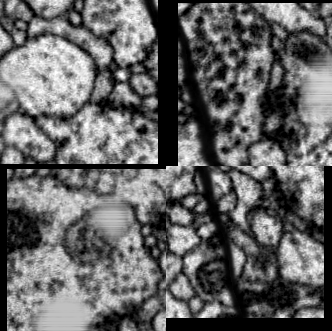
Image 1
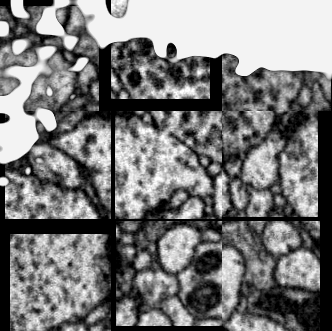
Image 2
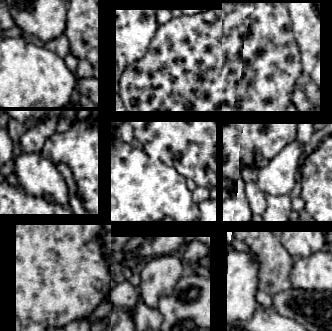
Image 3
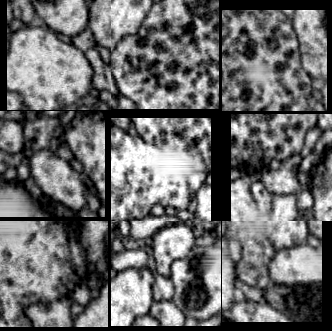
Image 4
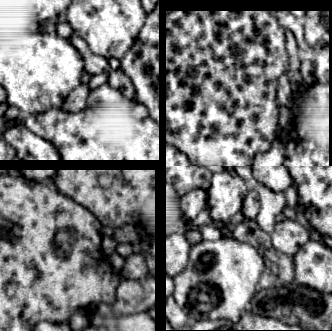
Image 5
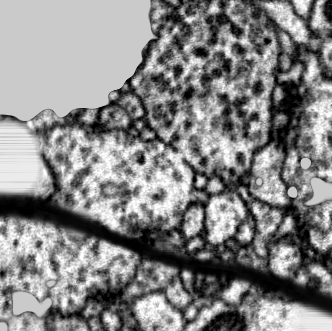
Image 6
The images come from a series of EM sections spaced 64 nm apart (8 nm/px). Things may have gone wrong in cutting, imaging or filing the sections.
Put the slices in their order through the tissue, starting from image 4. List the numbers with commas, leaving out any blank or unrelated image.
4, 3, 2, 5, 6, 1

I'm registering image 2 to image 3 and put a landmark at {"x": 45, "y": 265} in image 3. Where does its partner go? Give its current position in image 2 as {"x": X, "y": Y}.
{"x": 41, "y": 263}

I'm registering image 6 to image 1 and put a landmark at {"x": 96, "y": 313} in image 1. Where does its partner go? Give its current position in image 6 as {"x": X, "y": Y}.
{"x": 81, "y": 299}

